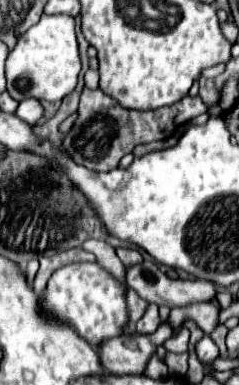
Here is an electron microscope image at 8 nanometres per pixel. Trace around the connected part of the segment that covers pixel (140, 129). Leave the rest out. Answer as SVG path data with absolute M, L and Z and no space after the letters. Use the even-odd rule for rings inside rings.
M86 87L82 93L80 107L78 107L78 119L74 121L70 133L62 137L62 147L80 165L92 171L110 171L118 167L120 159L126 153L132 153L136 145L172 137L180 125L184 125L188 119L196 115L206 113L206 109L208 105L202 101L200 95L196 97L186 95L178 103L170 107L162 107L158 111L134 111L134 109L122 107L116 99L112 99L104 91L100 89L94 91Z

